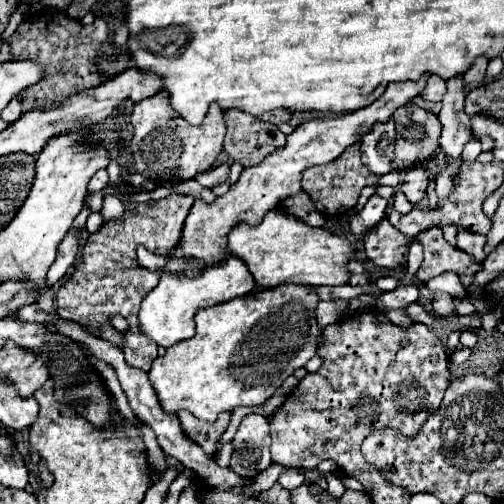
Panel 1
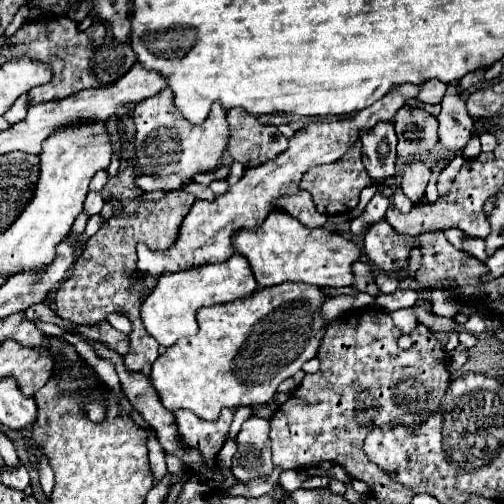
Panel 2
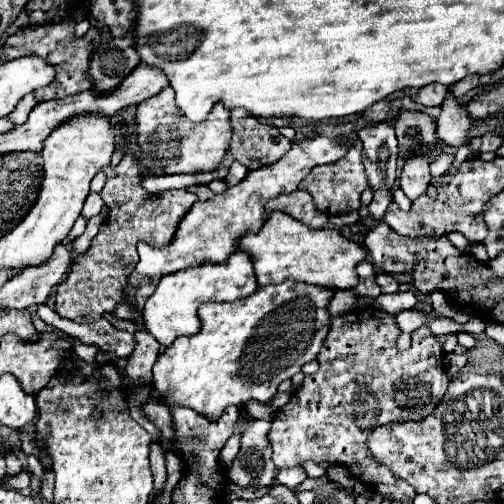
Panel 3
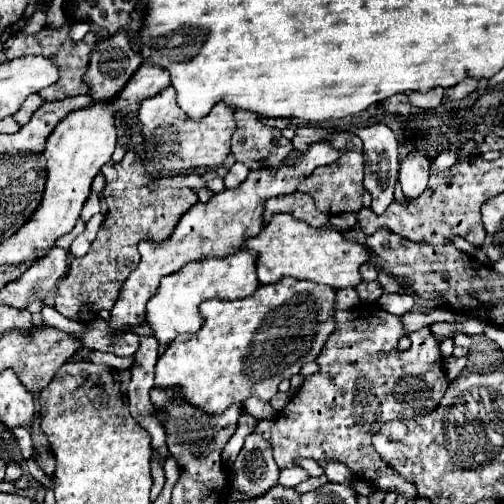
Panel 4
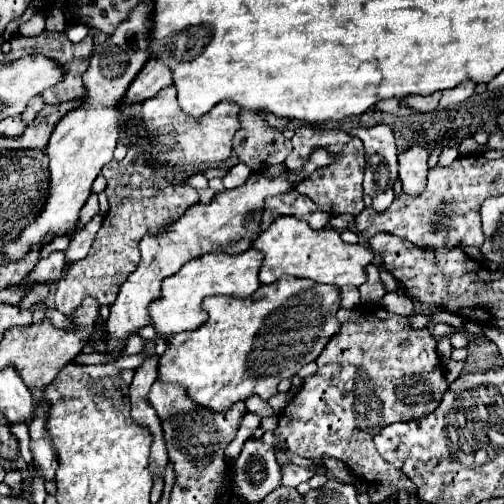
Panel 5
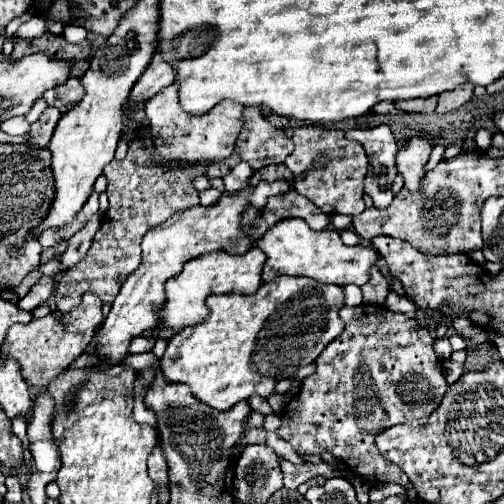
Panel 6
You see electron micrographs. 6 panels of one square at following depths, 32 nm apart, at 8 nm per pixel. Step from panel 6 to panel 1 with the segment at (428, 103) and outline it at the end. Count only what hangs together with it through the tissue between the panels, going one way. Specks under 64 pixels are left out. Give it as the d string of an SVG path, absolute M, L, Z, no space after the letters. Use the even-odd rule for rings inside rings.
M430 76L426 88L422 90L422 96L432 102L440 102L446 92L446 80L440 80L440 76Z

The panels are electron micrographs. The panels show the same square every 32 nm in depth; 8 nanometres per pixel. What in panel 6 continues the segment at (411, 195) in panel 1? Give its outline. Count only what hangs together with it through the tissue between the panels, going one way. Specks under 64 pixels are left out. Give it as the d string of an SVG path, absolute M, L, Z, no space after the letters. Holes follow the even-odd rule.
M412 138L398 154L396 154L396 166L398 174L404 178L404 188L408 192L416 192L422 186L424 174L426 174L426 162L432 152L432 144L422 138Z

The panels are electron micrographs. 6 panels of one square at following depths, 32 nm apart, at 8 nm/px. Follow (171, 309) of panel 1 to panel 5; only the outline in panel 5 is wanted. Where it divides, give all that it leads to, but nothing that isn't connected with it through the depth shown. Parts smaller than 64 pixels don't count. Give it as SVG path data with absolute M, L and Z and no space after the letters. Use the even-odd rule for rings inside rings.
M250 248L242 254L234 254L234 256L206 254L198 260L190 260L188 264L182 266L180 272L164 278L160 298L152 300L152 304L148 306L150 320L152 320L152 326L158 334L158 338L168 342L172 336L176 336L180 332L200 328L200 324L204 324L204 320L206 320L206 314L202 312L200 304L208 296L230 296L230 298L252 296L256 292L256 288L260 286L260 280L258 280L258 268L262 262L260 258L262 258L262 254L254 248Z

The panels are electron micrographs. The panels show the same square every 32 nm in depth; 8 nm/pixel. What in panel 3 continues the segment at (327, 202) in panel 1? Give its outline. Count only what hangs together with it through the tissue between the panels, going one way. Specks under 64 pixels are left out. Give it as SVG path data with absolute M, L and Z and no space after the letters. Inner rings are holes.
M359 138L350 146L346 156L330 166L316 166L312 172L300 182L300 190L312 194L314 204L324 214L344 214L348 210L360 208L360 194L368 186L366 172L362 163L362 142Z

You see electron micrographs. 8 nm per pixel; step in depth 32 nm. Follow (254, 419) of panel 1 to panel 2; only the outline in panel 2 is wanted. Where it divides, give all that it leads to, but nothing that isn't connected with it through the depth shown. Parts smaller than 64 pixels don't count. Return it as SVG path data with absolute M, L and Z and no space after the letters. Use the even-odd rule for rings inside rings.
M252 414L236 436L238 454L232 458L234 476L244 484L252 478L260 478L272 472L274 464L270 458L270 422L262 416Z

